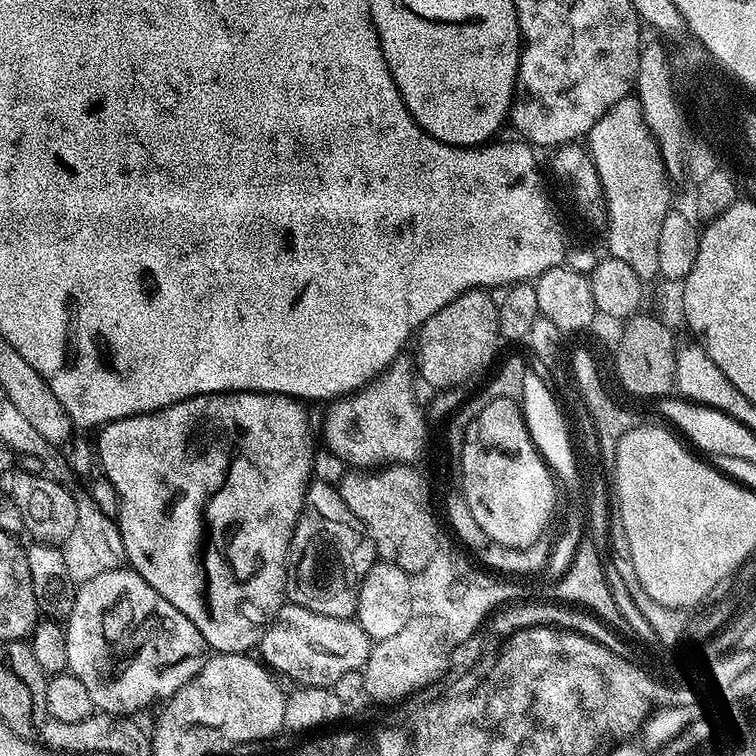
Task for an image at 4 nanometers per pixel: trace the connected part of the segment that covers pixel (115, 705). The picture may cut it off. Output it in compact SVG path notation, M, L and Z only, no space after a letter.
M121 566L97 573L77 590L68 612L68 624L64 628L67 671L86 686L93 709L114 716L128 716L155 700L167 701L178 689L186 686L186 682L194 679L204 665L206 645L194 622L170 606L170 602L166 602L166 598L162 598L162 594L158 594L158 590L154 590L154 586L146 583L131 567Z

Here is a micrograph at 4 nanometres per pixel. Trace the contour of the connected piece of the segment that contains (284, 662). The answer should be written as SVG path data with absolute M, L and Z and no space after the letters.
M285 603L264 632L258 645L258 656L273 673L296 680L297 685L309 688L331 688L342 674L363 669L373 641L355 619L326 618L297 604Z

